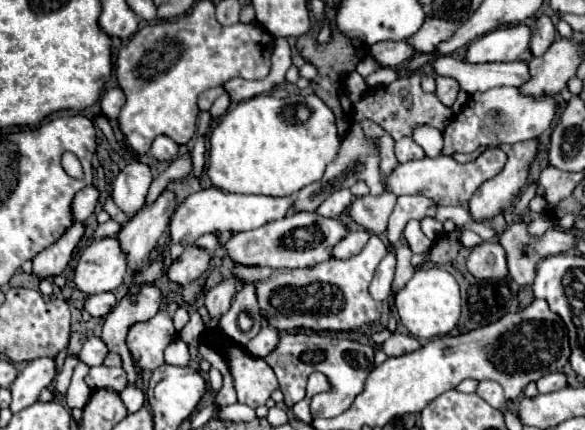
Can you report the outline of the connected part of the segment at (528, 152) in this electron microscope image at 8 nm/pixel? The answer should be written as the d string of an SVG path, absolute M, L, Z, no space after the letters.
M529 139L529 141L523 141L523 143L515 143L512 145L502 144L501 147L499 147L501 151L505 151L507 163L505 163L505 167L503 167L493 179L487 179L487 181L475 191L475 195L471 197L471 201L469 201L469 213L471 213L471 217L473 217L475 221L491 219L491 217L503 213L505 207L515 201L515 197L519 195L521 187L527 183L529 167L531 167L531 163L533 163L533 159L535 159L535 155L537 155L537 145L539 145L537 139Z

